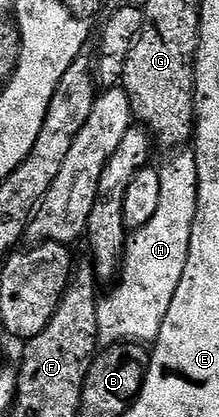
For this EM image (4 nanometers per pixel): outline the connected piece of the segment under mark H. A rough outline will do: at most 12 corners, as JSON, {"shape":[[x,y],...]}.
{"shape":[[195,152],[159,166],[98,307],[105,346],[152,343],[174,303],[198,211]]}

